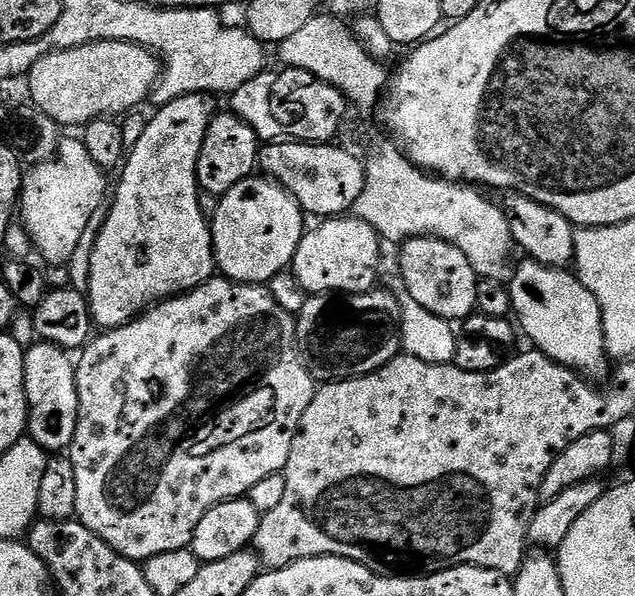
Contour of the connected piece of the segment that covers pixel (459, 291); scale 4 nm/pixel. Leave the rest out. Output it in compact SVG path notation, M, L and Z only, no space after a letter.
M414 236L413 239L404 241L400 248L404 291L409 292L411 298L423 306L423 310L431 310L431 314L450 322L464 322L477 312L479 278L471 262L467 262L463 250L434 236Z

